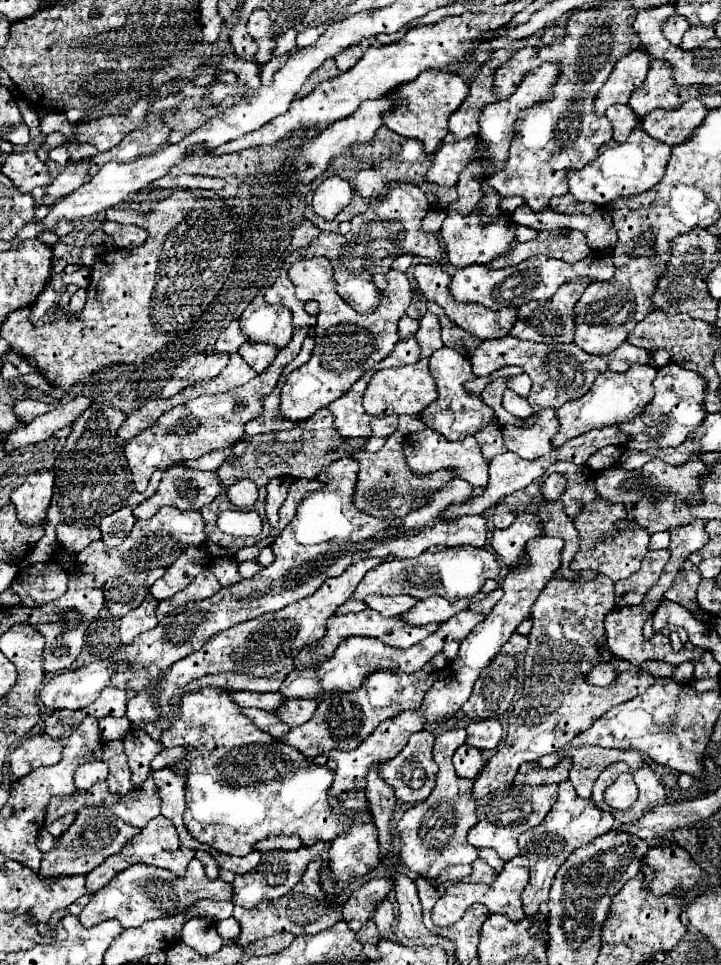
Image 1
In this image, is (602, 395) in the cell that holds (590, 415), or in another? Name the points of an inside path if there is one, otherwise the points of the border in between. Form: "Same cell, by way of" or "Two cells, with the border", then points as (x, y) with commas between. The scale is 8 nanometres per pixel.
Same cell, by way of (598, 405)

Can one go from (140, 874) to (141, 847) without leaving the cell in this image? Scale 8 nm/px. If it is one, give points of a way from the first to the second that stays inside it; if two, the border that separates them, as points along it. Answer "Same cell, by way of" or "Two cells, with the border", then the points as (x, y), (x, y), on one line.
Two cells, with the border (90, 895), (95, 895), (100, 889), (108, 885), (118, 873), (138, 863), (161, 867), (179, 876), (184, 876), (188, 863), (195, 857)

